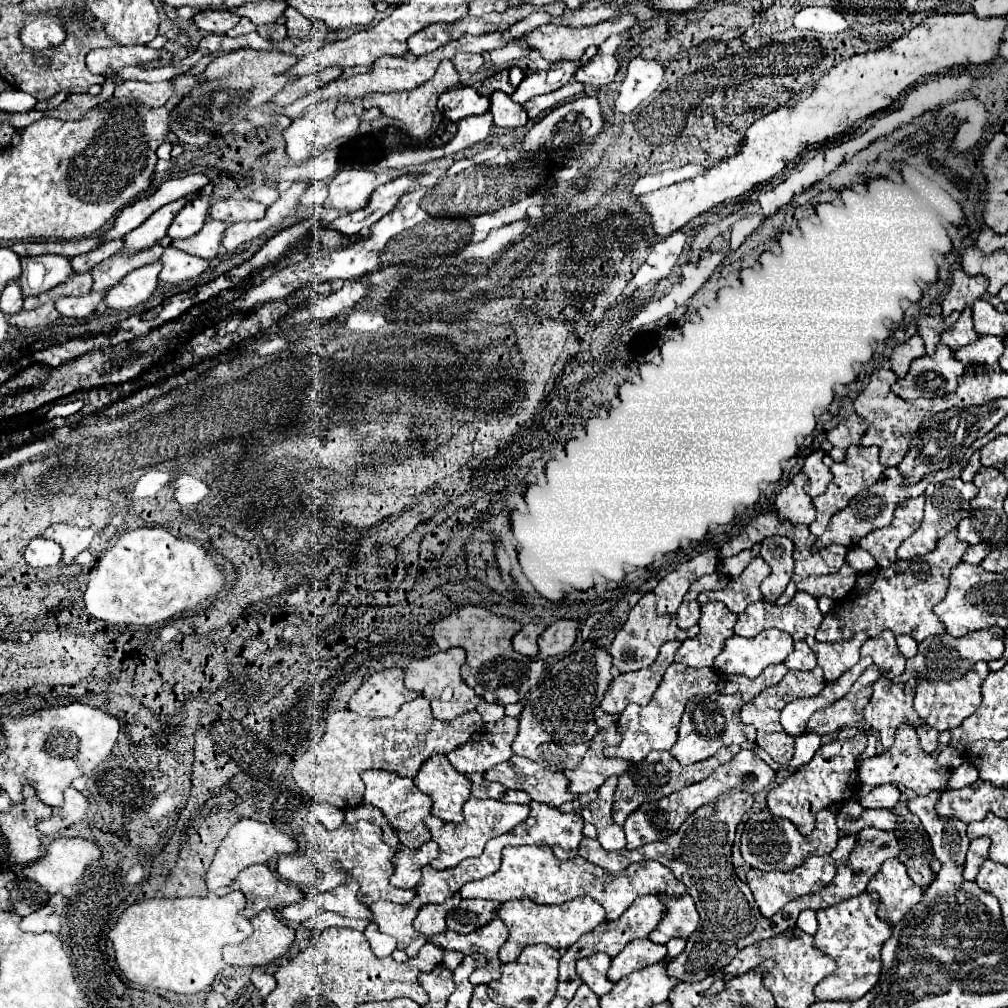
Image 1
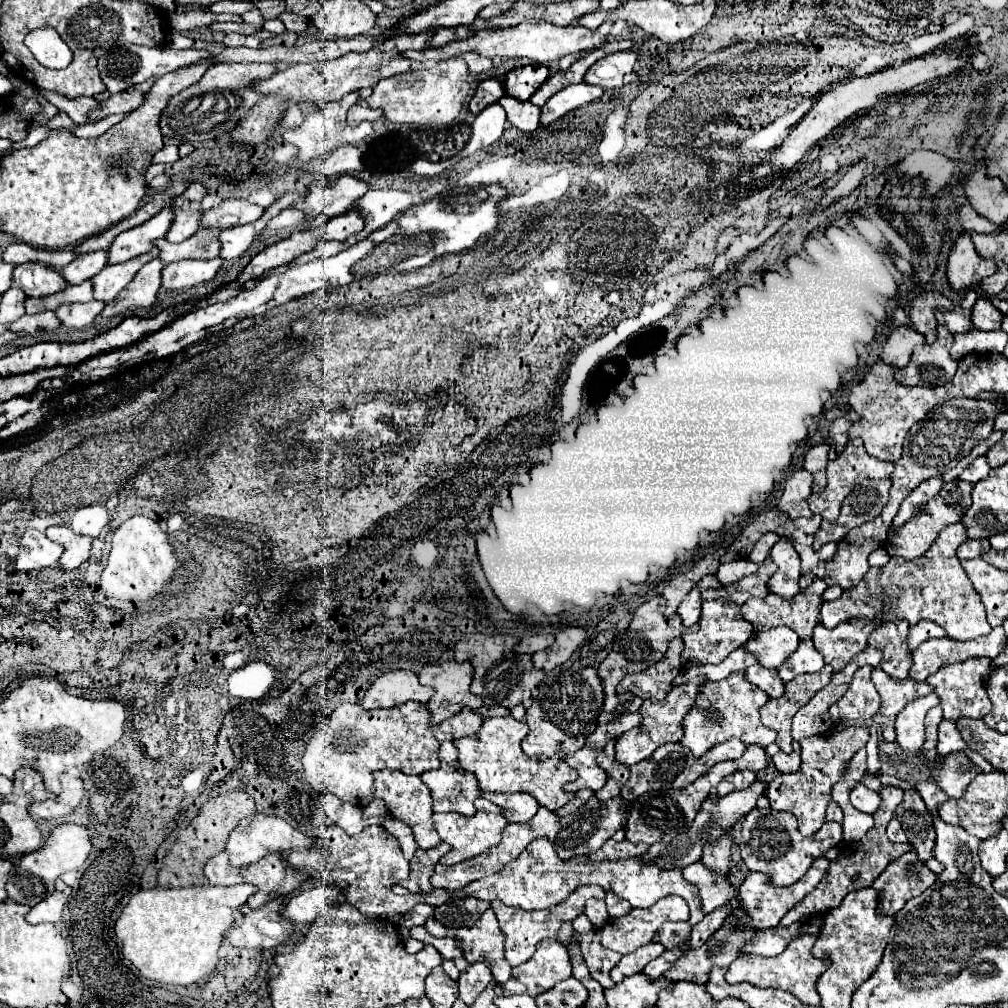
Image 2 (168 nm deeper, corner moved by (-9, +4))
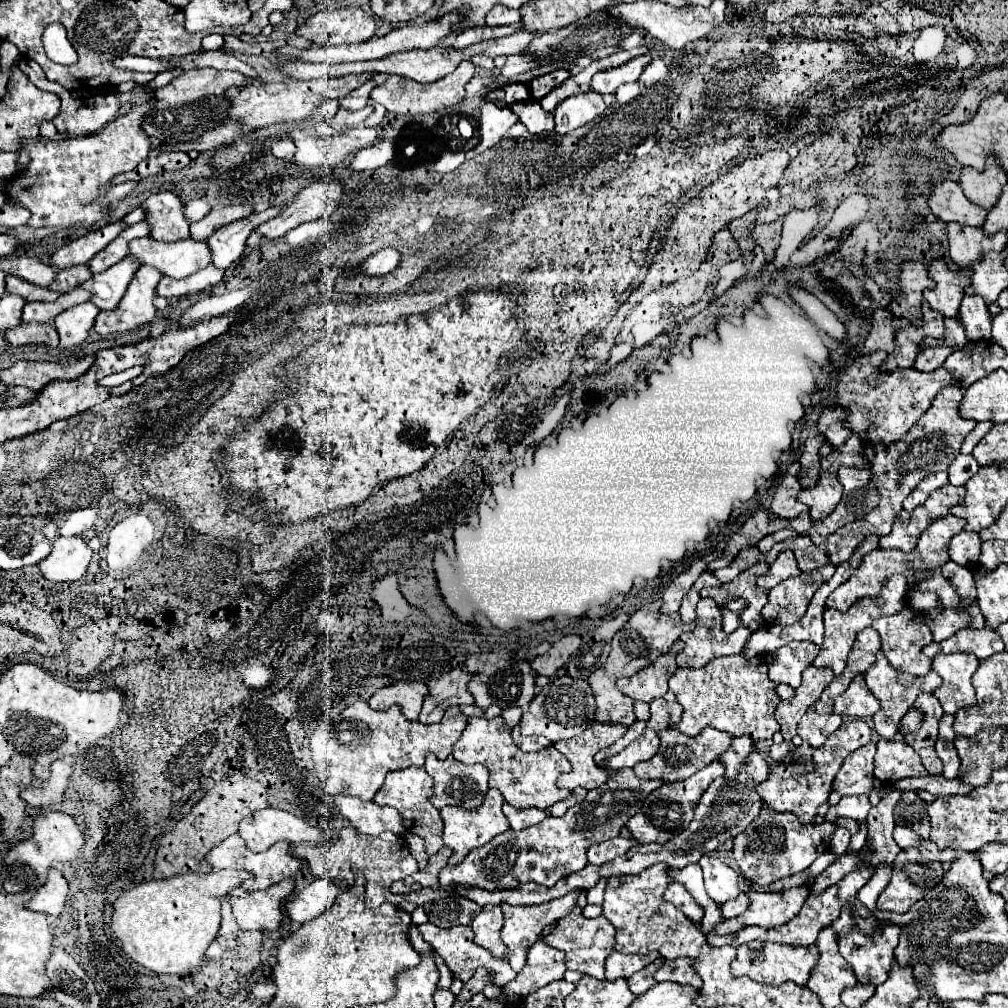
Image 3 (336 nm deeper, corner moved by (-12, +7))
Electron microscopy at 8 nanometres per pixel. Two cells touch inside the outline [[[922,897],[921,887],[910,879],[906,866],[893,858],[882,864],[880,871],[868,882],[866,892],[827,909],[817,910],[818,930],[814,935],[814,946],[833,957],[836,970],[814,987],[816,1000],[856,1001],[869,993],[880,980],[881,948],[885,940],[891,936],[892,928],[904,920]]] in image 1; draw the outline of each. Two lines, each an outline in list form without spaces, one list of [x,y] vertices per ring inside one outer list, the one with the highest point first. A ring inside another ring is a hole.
[[[897,858],[882,864],[880,871],[868,882],[866,892],[877,896],[877,916],[891,928],[904,920],[923,897],[921,887],[914,884],[906,866]]]
[[[864,892],[815,912],[818,930],[814,935],[814,946],[836,961],[836,970],[814,987],[816,1000],[856,1001],[876,986],[881,975],[881,948],[892,933],[888,923],[877,916],[877,910],[877,896]]]

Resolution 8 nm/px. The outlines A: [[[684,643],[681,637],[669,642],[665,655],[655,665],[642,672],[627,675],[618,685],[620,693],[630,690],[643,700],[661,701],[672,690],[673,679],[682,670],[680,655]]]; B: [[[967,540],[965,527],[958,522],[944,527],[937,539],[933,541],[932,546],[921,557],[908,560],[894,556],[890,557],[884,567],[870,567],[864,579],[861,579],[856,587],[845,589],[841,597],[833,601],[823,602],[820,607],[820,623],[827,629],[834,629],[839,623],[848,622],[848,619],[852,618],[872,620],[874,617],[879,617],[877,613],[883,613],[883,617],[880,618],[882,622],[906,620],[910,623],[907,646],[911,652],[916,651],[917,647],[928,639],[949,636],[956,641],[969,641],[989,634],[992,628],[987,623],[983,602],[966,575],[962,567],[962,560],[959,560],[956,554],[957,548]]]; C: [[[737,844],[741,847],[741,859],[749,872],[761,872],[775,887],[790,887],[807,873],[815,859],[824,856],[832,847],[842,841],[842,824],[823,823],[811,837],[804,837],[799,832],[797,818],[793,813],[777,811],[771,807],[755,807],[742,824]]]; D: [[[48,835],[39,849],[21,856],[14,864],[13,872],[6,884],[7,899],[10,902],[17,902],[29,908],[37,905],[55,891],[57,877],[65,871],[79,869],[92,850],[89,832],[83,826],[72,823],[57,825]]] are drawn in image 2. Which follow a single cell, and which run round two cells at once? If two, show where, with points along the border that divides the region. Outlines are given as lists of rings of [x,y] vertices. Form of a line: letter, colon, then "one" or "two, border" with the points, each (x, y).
A: one
B: two, border (910, 625), (921, 619), (930, 620), (939, 625), (946, 635)
C: one
D: one

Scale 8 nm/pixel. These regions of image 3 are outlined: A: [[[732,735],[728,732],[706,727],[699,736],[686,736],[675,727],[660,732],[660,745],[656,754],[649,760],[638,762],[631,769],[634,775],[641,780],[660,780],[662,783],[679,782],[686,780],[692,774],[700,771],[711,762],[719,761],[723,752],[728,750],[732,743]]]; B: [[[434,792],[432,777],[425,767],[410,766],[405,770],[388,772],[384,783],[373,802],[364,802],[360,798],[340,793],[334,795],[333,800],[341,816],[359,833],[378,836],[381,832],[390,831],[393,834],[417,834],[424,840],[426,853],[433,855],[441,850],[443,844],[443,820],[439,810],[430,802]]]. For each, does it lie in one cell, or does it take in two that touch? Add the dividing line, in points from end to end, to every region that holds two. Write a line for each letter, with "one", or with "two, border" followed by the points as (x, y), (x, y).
A: one
B: two, border (373, 802), (393, 807), (399, 814), (402, 824), (408, 833)

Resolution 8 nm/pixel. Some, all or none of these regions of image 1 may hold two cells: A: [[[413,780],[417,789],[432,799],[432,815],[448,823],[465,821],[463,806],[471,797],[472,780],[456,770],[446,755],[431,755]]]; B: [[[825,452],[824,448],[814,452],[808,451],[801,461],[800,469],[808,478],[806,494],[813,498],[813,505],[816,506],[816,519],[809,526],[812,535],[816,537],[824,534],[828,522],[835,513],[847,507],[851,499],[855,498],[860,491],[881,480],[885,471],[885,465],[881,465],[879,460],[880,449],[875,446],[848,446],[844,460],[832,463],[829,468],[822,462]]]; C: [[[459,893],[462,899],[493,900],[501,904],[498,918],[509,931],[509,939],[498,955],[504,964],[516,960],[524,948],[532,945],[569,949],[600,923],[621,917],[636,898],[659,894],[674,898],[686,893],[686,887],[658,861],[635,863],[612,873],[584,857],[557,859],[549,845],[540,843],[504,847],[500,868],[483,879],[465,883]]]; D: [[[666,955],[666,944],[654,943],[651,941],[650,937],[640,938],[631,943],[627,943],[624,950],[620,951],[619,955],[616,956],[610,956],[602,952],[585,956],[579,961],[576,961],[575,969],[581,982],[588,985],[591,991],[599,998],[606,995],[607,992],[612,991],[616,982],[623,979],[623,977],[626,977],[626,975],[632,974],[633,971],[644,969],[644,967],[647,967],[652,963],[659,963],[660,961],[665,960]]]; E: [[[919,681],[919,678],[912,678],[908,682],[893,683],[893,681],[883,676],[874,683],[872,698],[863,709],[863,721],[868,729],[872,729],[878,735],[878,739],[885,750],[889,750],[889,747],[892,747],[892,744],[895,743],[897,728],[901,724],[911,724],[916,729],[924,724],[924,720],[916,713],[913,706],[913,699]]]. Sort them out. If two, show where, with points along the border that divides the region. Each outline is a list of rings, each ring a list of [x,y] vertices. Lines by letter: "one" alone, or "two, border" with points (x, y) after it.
A: one
B: two, border (829, 467), (832, 474), (831, 480), (821, 493), (812, 497)
C: two, border (501, 904), (524, 896), (541, 904), (590, 896), (604, 909), (605, 919)
D: two, border (613, 956), (608, 967), (607, 976), (615, 983)
E: one

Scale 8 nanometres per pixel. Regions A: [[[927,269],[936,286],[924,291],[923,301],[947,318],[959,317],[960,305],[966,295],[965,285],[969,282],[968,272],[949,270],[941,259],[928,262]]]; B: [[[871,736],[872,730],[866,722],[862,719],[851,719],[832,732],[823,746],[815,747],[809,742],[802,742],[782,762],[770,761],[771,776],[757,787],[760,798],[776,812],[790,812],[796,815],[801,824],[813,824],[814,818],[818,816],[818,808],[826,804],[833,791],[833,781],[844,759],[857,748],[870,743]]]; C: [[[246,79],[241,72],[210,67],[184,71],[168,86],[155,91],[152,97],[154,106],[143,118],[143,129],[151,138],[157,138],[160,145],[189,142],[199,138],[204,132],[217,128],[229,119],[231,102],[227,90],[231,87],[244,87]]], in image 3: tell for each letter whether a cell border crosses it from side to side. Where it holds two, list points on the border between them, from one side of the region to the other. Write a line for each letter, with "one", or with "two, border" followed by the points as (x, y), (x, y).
A: one
B: one
C: one

